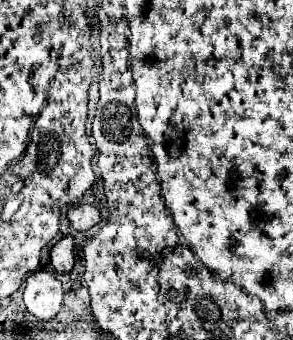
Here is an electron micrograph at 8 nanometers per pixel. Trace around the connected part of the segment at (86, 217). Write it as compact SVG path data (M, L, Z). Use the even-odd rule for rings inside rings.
M71 204L67 210L67 218L73 230L89 230L101 220L101 214L91 204Z

